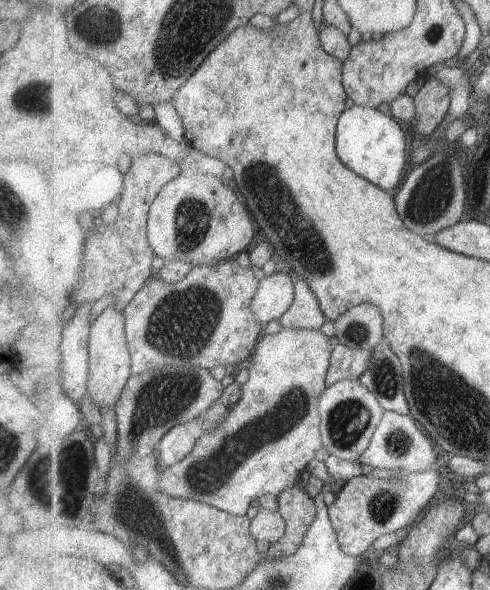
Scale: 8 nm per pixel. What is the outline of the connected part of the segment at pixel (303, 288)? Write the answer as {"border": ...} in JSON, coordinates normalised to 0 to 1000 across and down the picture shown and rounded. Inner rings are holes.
{"border":[[[608,471],[602,483],[602,508],[594,522],[571,536],[576,556],[622,556],[653,559],[667,536],[647,508],[643,495],[622,475]]]}

